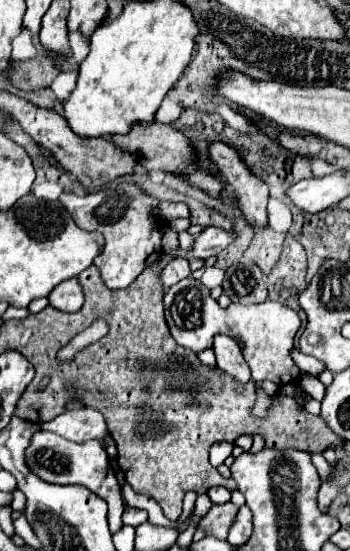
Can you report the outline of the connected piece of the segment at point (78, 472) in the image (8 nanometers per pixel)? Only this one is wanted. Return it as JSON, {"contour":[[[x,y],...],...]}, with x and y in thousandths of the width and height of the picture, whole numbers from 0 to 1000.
{"contour":[[[106,782],[94,789],[89,808],[77,815],[77,844],[83,851],[117,866],[134,877],[163,877],[163,880],[237,880],[289,906],[306,909],[311,917],[311,960],[317,967],[340,964],[351,956],[346,935],[351,935],[351,906],[340,891],[334,866],[311,844],[311,829],[289,808],[289,800],[243,800],[243,804],[209,804],[191,800],[186,793],[169,793],[146,782]]]}

